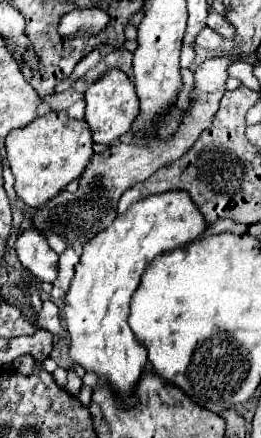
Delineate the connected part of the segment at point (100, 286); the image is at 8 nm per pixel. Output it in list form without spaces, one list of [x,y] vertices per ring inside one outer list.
[[[166,191],[136,201],[106,231],[100,231],[84,245],[64,303],[70,359],[86,371],[96,373],[102,381],[108,381],[118,393],[122,407],[134,407],[138,403],[132,391],[148,363],[146,347],[138,343],[128,327],[130,297],[140,283],[140,275],[156,255],[194,241],[206,227],[206,219],[186,191]]]

